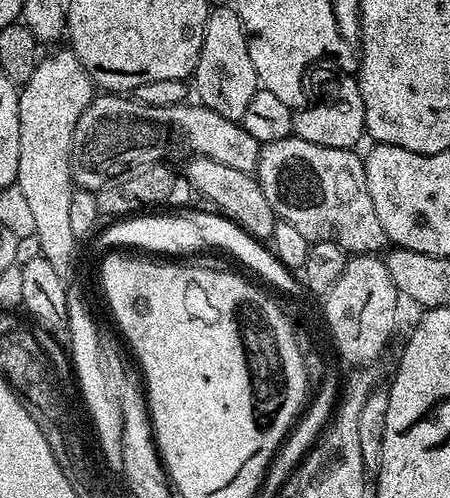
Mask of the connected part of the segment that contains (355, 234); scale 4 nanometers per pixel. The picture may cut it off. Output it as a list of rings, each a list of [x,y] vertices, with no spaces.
[[[295,136],[265,143],[260,150],[256,179],[277,219],[294,224],[309,244],[338,244],[349,255],[375,255],[389,245],[366,188],[364,159],[355,149],[322,148]]]

